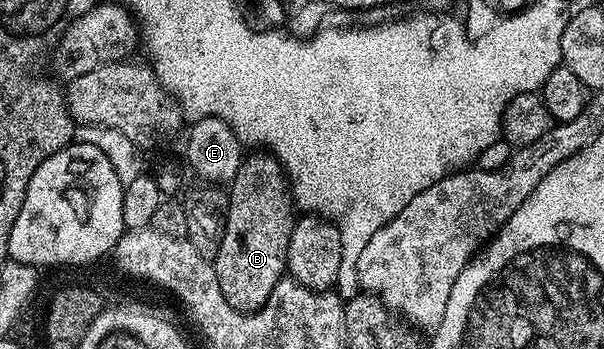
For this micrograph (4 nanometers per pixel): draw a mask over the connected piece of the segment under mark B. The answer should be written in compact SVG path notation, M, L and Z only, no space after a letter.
M257 152L257 157L245 156L238 167L238 175L230 182L227 190L228 214L226 227L222 235L222 247L218 247L218 255L214 259L218 287L222 287L222 295L226 295L226 303L240 313L257 313L270 299L274 287L285 280L288 267L288 244L294 224L294 198L290 192L290 184L285 176L284 168L275 157L267 152Z

